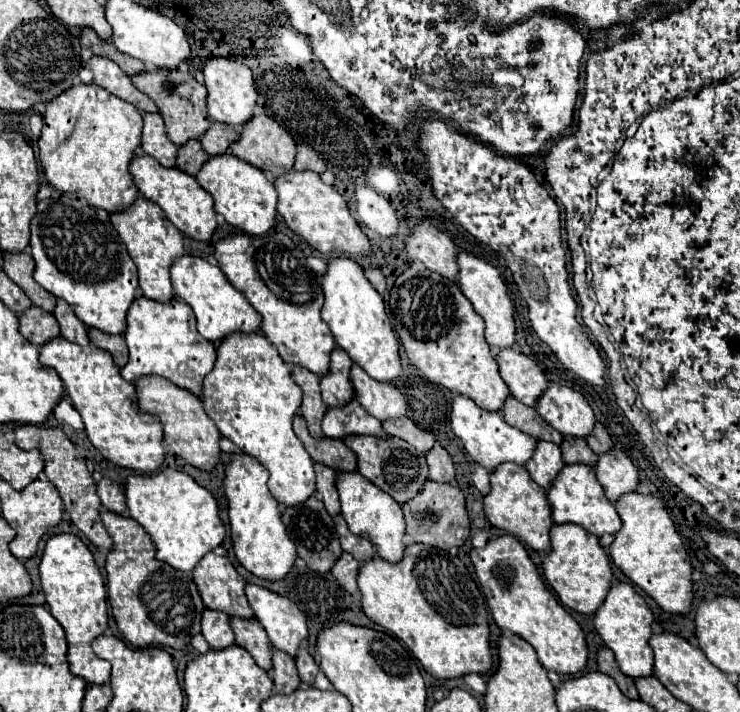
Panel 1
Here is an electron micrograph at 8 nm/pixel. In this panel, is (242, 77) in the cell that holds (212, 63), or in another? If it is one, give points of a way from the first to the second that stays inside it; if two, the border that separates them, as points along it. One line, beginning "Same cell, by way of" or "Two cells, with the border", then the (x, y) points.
Same cell, by way of (229, 68)

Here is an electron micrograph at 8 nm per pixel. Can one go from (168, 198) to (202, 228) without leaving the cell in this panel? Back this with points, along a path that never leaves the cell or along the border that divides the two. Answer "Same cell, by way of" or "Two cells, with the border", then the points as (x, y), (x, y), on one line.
Same cell, by way of (177, 209), (198, 219)

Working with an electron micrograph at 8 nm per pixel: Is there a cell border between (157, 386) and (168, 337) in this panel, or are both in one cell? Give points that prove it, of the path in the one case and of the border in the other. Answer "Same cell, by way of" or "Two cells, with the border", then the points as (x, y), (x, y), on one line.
Two cells, with the border (134, 382), (135, 379), (143, 375), (160, 375), (172, 381), (175, 385), (200, 396)

